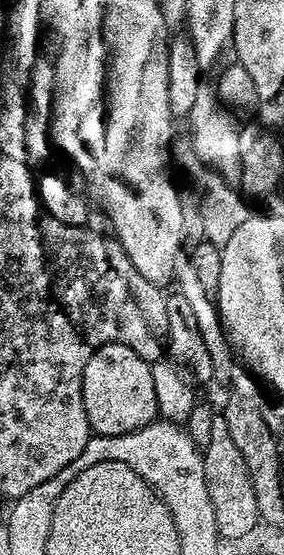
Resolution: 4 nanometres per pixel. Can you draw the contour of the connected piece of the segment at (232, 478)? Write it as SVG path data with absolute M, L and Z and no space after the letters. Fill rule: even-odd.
M217 414L209 424L209 441L203 444L203 470L207 474L207 490L211 494L211 506L215 506L215 522L219 526L219 534L225 538L234 538L249 533L261 520L261 511L251 470L239 446L235 446L231 430L227 430L224 415Z

